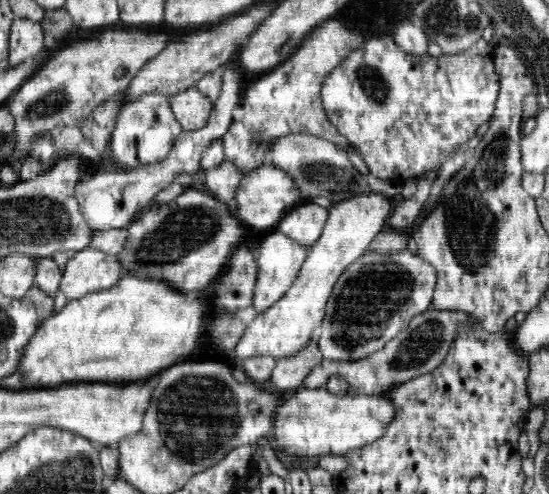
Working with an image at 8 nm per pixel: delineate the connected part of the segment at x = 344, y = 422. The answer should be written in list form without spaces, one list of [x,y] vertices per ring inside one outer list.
[[[302,386],[286,395],[276,408],[271,441],[275,451],[297,457],[346,455],[384,436],[395,415],[396,407],[386,395],[357,392],[354,396],[338,396],[327,389]]]

